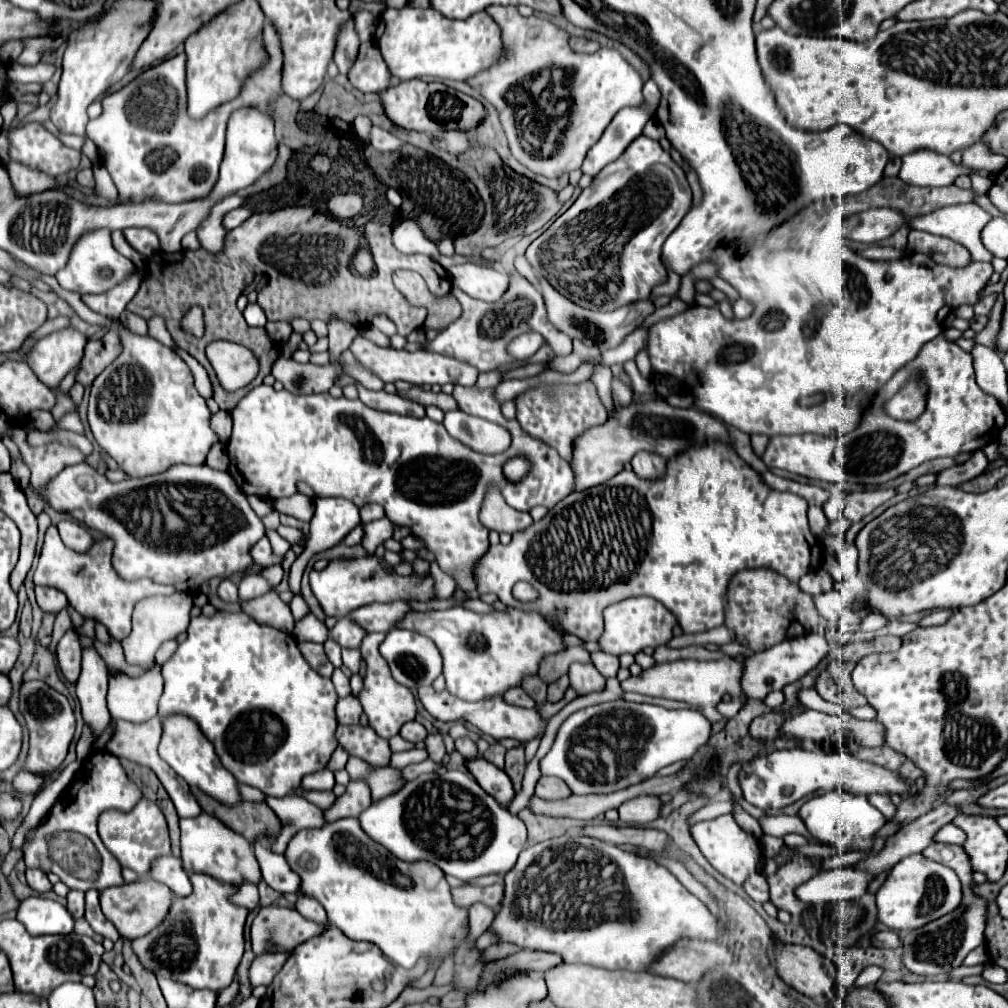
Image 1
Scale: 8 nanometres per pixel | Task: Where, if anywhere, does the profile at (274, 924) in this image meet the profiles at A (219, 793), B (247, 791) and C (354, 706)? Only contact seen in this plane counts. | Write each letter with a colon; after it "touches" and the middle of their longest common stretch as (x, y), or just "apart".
A: apart
B: apart
C: apart

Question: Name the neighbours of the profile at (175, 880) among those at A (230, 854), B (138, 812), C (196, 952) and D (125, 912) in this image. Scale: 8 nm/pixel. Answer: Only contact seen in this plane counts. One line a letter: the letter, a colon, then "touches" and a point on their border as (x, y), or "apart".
A: touches (183, 865)
B: touches (156, 859)
C: touches (191, 888)
D: touches (164, 885)

